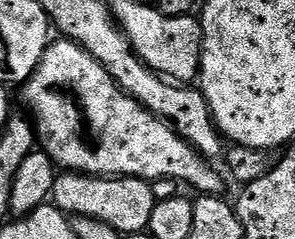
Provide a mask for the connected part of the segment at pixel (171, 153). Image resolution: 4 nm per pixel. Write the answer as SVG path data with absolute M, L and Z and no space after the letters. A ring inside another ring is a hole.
M66 38L56 39L54 42L48 44L45 54L37 66L37 70L27 79L27 83L22 85L21 92L23 92L23 100L27 103L28 110L31 111L29 116L33 121L38 143L41 145L42 151L47 152L56 169L62 170L64 173L83 173L86 176L98 177L131 177L133 179L148 180L150 182L157 180L174 180L176 182L182 182L184 185L187 183L189 187L196 188L196 193L204 196L224 195L223 180L207 165L210 164L208 157L202 156L196 148L191 147L187 141L181 139L181 137L175 133L175 129L172 128L166 120L160 120L159 117L152 114L148 108L138 104L132 96L127 95L127 93L116 84L115 79L79 44L75 44Z

